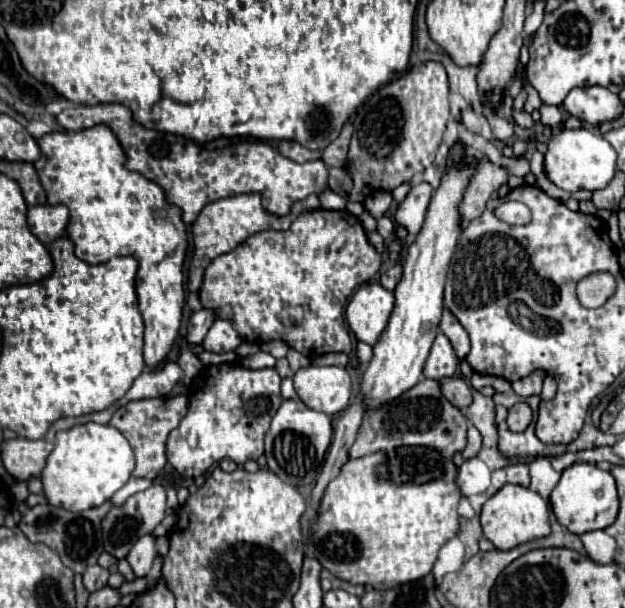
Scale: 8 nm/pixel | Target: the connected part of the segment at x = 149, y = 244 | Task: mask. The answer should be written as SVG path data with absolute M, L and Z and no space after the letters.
M103 124L79 132L49 132L37 142L41 148L41 158L33 166L47 192L47 202L63 204L71 210L67 234L75 244L75 256L87 264L101 264L113 256L133 256L139 262L137 300L145 322L143 358L149 368L155 368L167 356L179 334L181 308L185 302L181 268L187 250L187 230L181 220L181 210L173 204L167 204L161 186L147 180L139 172L125 168L125 154L119 146L119 140Z

